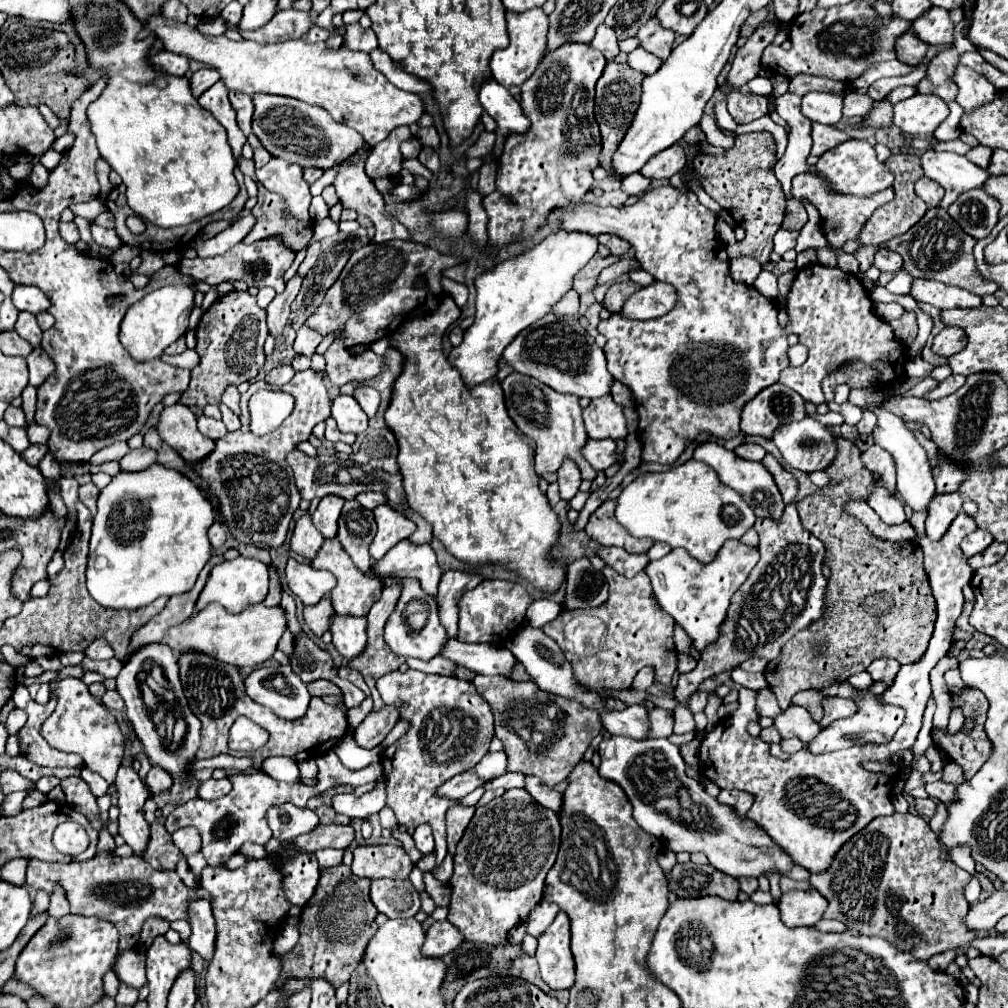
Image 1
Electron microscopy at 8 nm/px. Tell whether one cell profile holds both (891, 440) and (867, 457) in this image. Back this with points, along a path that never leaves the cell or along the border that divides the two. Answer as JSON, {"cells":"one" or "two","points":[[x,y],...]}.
{"cells":"two","points":[[875,443],[878,446],[884,448],[884,450],[887,450],[892,455],[895,464],[897,478],[896,494]]}

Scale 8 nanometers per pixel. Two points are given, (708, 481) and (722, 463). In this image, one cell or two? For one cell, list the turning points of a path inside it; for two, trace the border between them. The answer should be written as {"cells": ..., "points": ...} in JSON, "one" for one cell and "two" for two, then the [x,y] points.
{"cells":"two","points":[[694,457],[694,460],[699,460],[713,468],[720,482],[740,494],[744,502],[754,511],[757,517]]}

